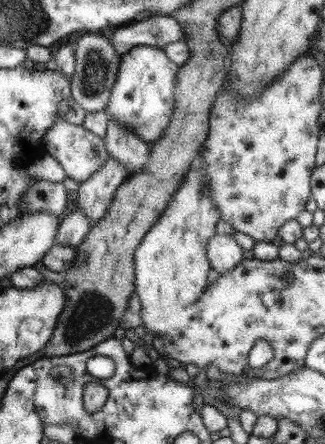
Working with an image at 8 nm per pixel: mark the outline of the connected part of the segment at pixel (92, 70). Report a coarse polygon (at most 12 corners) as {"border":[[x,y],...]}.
{"border":[[106,32],[73,40],[70,93],[86,113],[108,105],[120,58]]}

